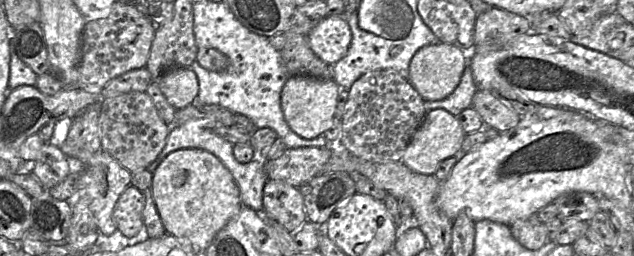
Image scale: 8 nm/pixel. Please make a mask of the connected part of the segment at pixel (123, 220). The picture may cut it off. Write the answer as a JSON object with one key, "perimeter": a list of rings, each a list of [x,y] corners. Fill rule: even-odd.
{"perimeter":[[[131,184],[123,191],[113,210],[113,220],[124,236],[132,238],[143,228],[144,194]]]}

